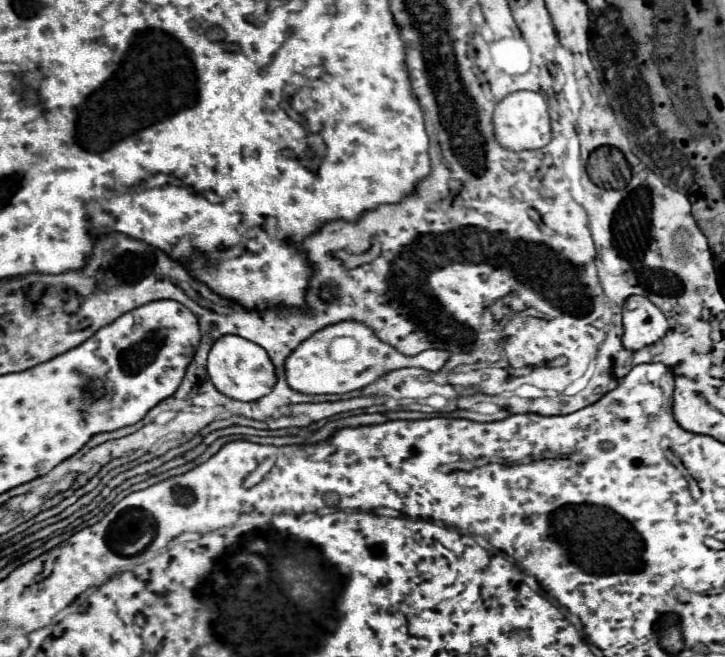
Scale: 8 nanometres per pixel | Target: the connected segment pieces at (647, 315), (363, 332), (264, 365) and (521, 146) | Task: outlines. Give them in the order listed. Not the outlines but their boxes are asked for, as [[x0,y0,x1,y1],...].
[[622,296,666,352],[286,320,448,394],[208,336,276,400],[494,92,550,150]]

